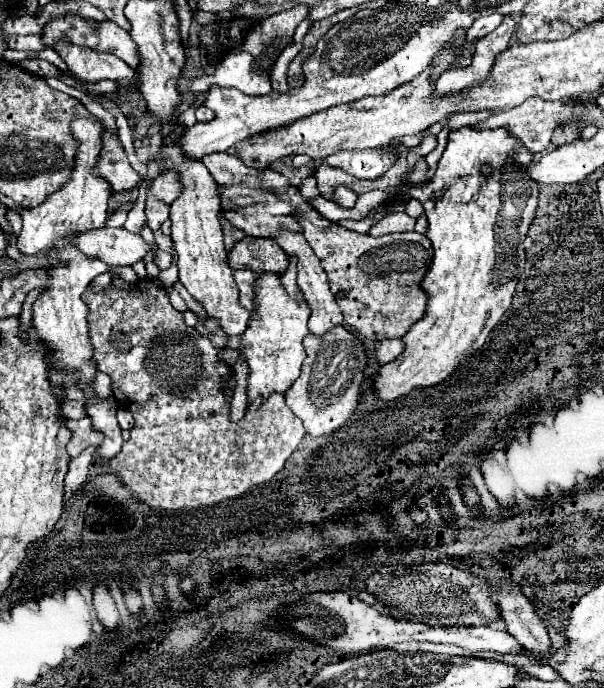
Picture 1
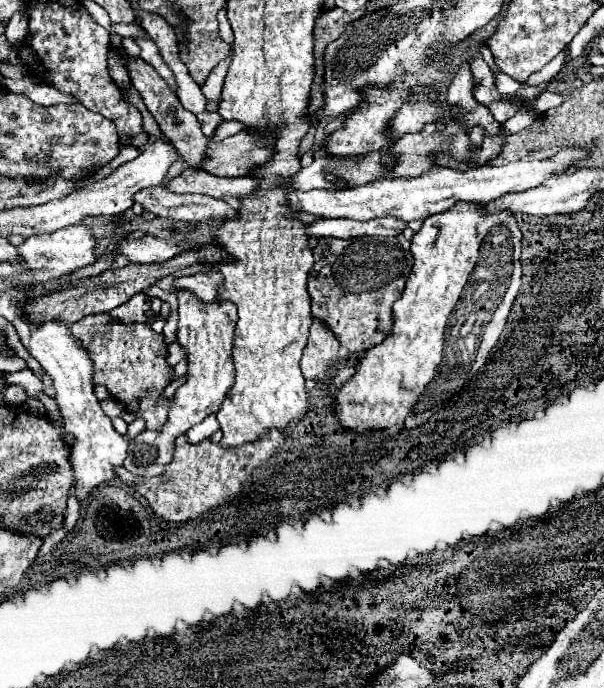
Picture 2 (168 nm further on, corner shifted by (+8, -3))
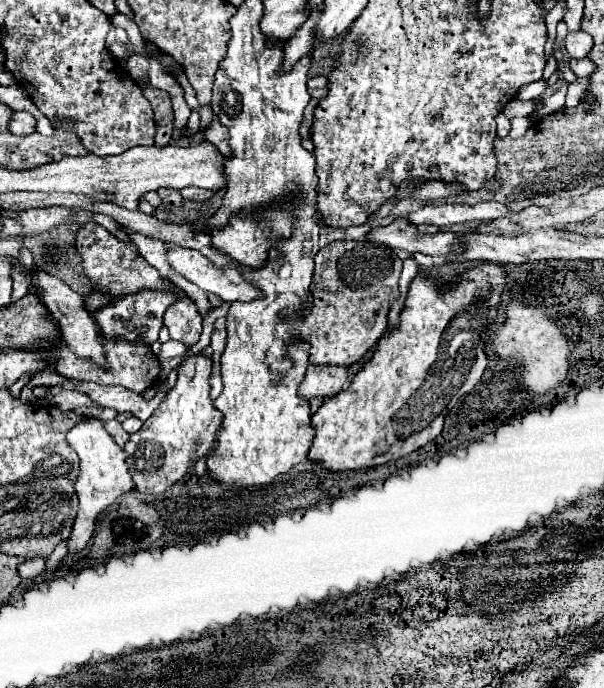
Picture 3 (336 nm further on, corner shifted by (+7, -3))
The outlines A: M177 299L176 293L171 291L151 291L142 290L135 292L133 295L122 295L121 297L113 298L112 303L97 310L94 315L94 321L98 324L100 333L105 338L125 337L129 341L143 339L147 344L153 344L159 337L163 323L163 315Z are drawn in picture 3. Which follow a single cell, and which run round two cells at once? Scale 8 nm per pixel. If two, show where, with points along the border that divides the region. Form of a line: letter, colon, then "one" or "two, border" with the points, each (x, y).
A: one

